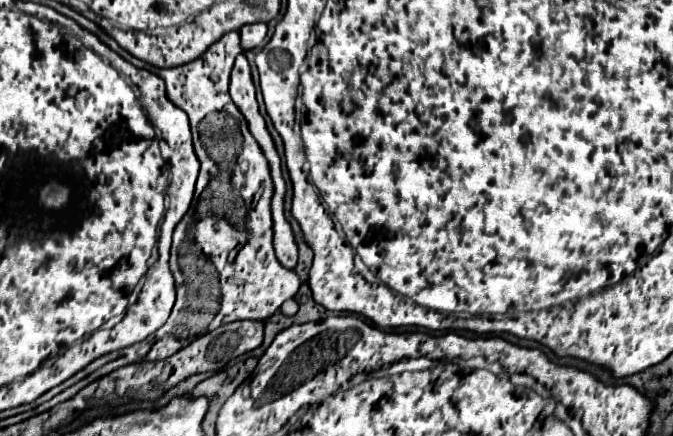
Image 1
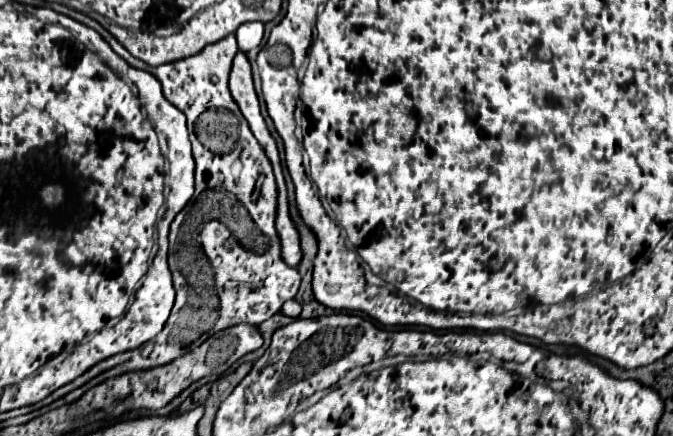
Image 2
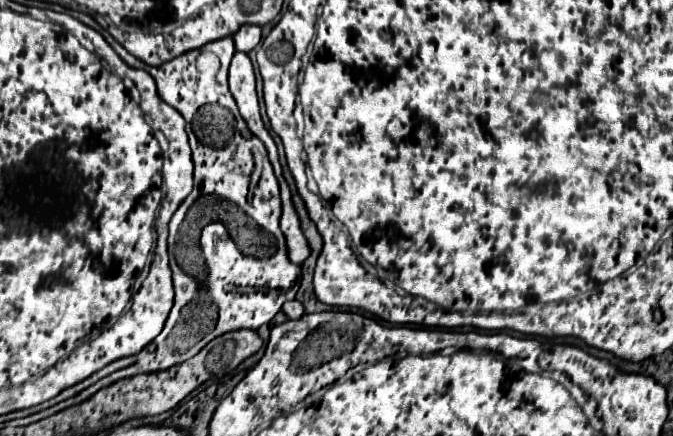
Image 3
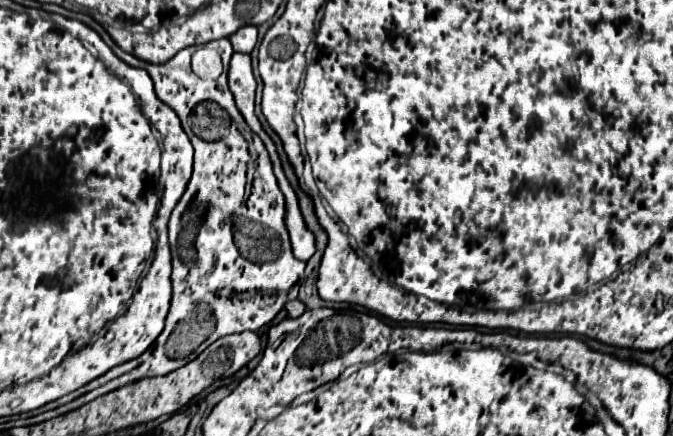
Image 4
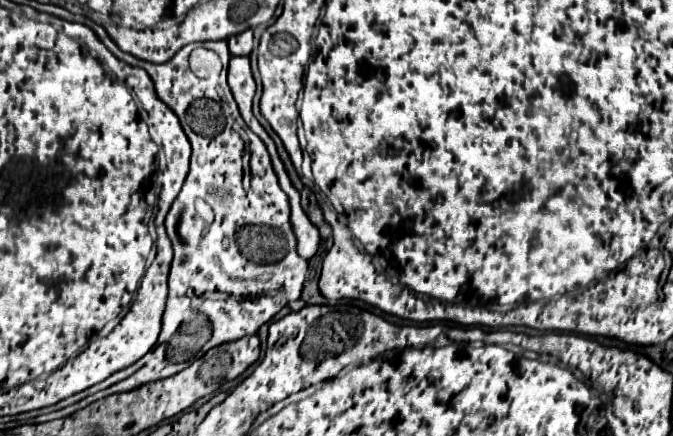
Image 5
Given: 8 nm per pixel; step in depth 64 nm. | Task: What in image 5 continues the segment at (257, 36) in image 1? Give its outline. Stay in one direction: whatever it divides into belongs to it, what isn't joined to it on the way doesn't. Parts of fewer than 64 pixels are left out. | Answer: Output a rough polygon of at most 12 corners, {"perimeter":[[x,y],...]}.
{"perimeter":[[252,30],[228,38],[232,54],[248,56],[254,46]]}

